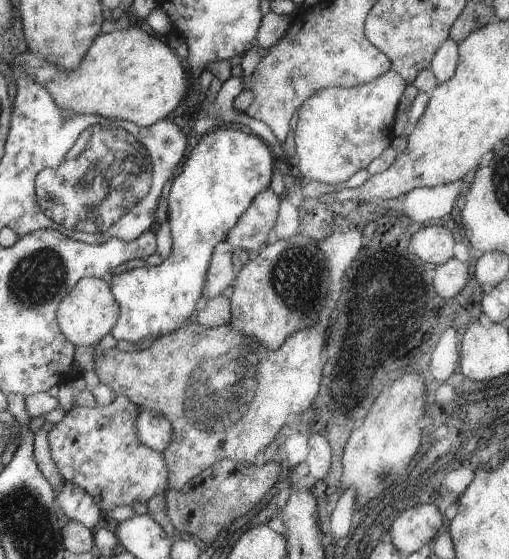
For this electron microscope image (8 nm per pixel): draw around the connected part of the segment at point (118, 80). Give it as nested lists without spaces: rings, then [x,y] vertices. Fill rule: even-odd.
[[[134,24],[128,30],[118,28],[112,34],[102,34],[88,52],[82,68],[72,74],[32,52],[28,54],[28,72],[40,84],[48,86],[56,102],[70,114],[104,116],[142,128],[152,128],[156,122],[168,120],[190,90],[190,72],[182,64],[182,58],[162,38],[146,34],[144,28]]]

